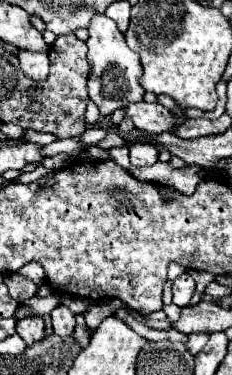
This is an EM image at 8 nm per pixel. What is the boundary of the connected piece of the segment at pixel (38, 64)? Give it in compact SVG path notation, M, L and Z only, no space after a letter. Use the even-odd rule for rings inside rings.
M19 49L19 61L21 61L21 69L25 75L29 75L35 81L43 81L49 73L49 57L47 51L43 53L31 53L25 49Z

